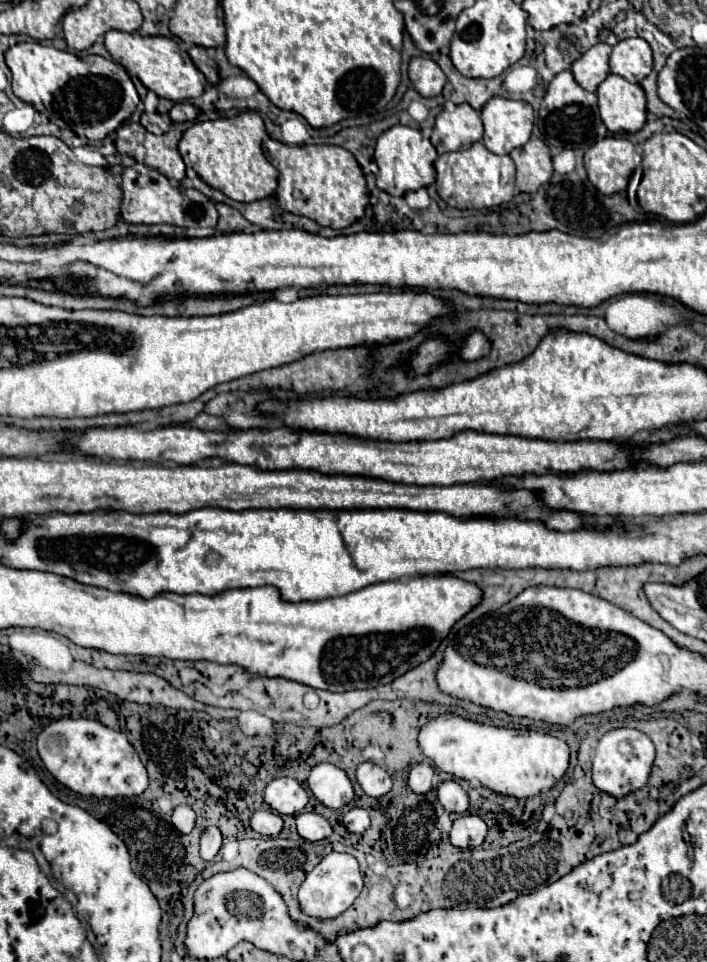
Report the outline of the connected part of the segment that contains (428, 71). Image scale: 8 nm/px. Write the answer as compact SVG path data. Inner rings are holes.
M413 57L409 61L409 79L421 97L437 97L447 83L441 67L425 57Z

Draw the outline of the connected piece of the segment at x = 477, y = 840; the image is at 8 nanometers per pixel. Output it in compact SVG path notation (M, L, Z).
M461 815L453 821L453 829L449 833L449 839L455 847L469 849L483 843L487 833L487 825L477 815Z

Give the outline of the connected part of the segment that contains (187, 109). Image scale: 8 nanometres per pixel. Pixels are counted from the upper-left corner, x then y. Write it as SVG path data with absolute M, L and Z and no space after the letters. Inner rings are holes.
M175 103L173 109L169 111L169 117L173 123L183 123L183 121L195 121L197 109L191 103Z

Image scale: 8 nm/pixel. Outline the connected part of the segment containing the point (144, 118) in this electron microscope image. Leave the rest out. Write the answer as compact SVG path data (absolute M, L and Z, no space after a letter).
M159 113L142 114L140 124L155 135L162 135L170 130L170 123Z

